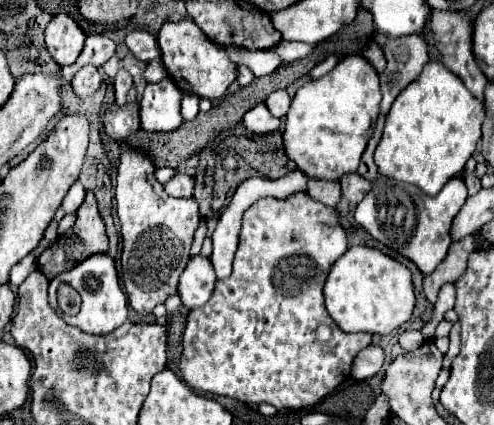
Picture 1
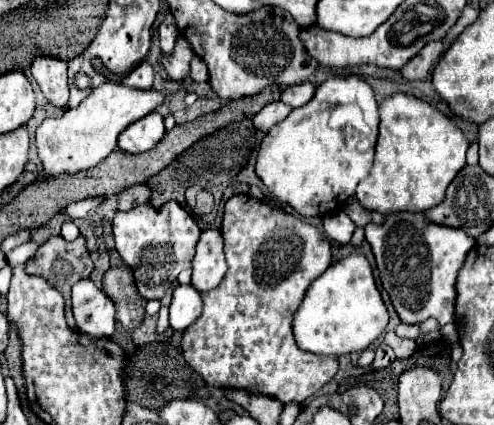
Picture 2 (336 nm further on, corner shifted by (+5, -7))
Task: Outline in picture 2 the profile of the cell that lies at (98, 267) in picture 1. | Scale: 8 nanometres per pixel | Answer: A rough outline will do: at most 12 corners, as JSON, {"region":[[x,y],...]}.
{"region":[[91,279],[73,285],[77,329],[115,333],[115,303]]}

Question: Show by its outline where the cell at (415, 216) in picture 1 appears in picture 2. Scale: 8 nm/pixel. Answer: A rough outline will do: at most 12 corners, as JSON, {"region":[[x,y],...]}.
{"region":[[423,213],[367,225],[403,323],[453,323],[475,245]]}

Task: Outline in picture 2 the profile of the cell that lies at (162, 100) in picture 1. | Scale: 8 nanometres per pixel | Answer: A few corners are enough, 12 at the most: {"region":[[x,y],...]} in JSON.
{"region":[[161,113],[145,115],[119,135],[125,153],[143,153],[165,135]]}

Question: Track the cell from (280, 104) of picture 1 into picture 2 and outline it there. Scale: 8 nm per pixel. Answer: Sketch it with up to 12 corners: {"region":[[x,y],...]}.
{"region":[[309,81],[291,85],[281,101],[301,107],[315,95],[317,85]]}

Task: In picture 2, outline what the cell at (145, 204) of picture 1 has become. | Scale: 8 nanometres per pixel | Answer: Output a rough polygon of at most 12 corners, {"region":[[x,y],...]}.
{"region":[[177,201],[113,219],[141,297],[191,267],[201,229]]}

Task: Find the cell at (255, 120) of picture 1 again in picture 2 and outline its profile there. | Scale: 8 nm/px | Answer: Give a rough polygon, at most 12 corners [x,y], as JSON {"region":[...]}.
{"region":[[273,101],[255,117],[253,125],[267,133],[275,123],[283,121],[291,107]]}

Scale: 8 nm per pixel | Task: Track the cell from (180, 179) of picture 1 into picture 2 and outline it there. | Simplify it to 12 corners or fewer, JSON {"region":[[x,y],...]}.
{"region":[[145,185],[129,187],[117,195],[115,211],[129,211],[151,197]]}

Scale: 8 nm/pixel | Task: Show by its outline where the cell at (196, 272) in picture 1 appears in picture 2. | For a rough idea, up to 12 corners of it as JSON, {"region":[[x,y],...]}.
{"region":[[177,285],[169,327],[183,333],[203,309],[201,293]]}

